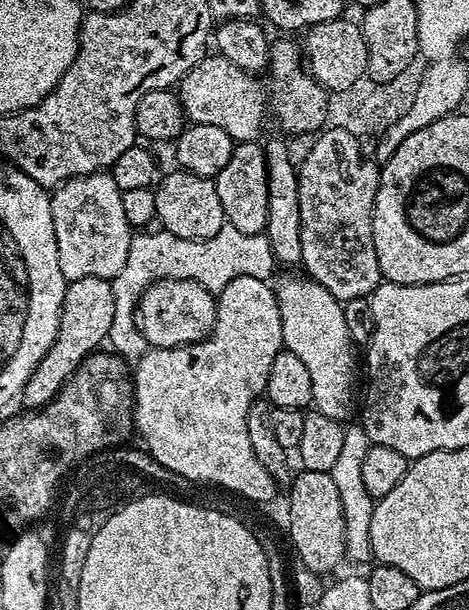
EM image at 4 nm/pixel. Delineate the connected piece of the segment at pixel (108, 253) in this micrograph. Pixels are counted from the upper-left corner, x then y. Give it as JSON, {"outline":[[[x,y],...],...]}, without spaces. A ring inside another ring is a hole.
{"outline":[[[111,171],[95,172],[89,176],[74,176],[51,193],[50,214],[54,218],[54,238],[58,242],[58,266],[62,266],[65,281],[78,278],[113,280],[122,270],[129,253],[134,230],[126,222],[126,209],[122,206],[122,192],[114,182]]]}

